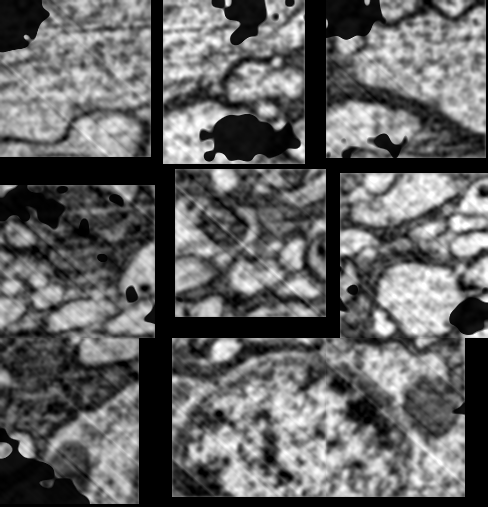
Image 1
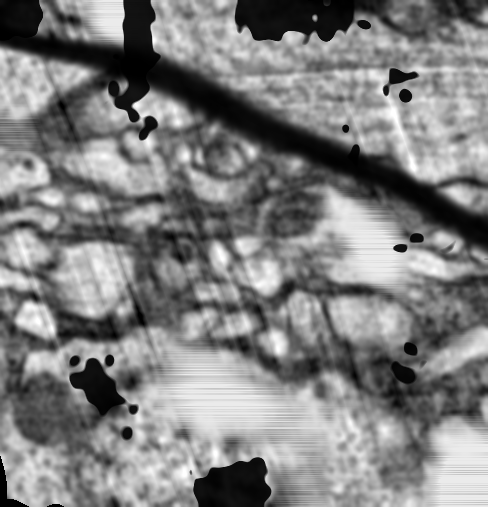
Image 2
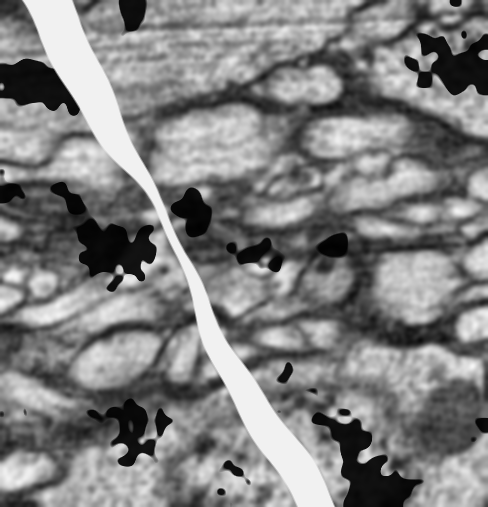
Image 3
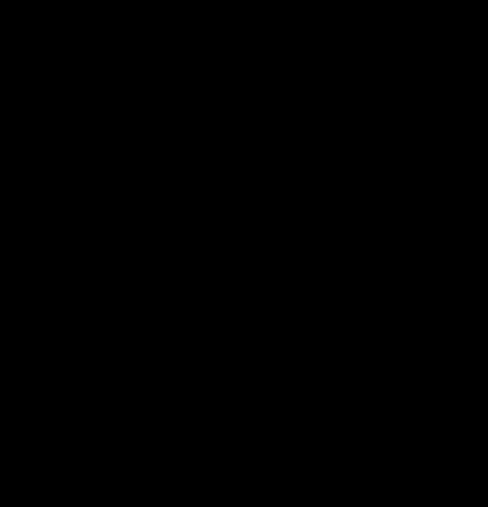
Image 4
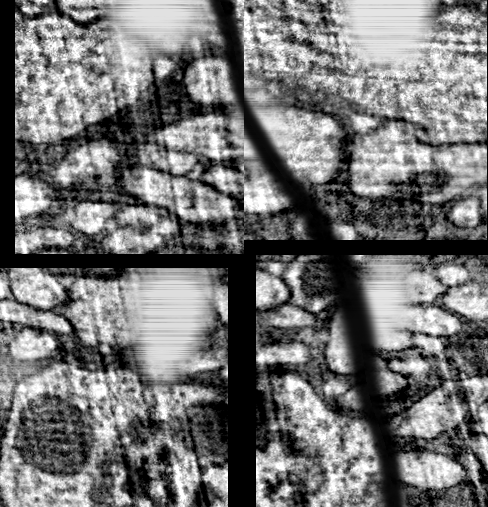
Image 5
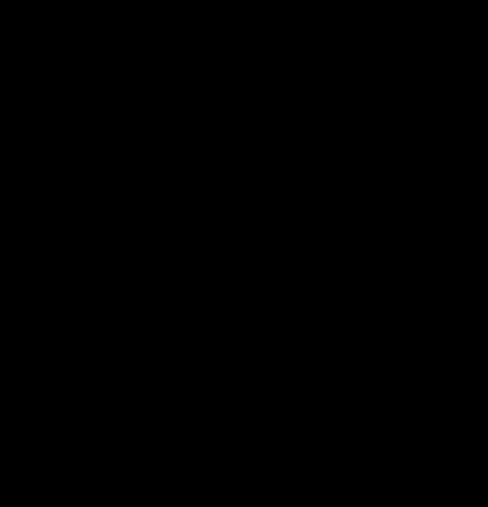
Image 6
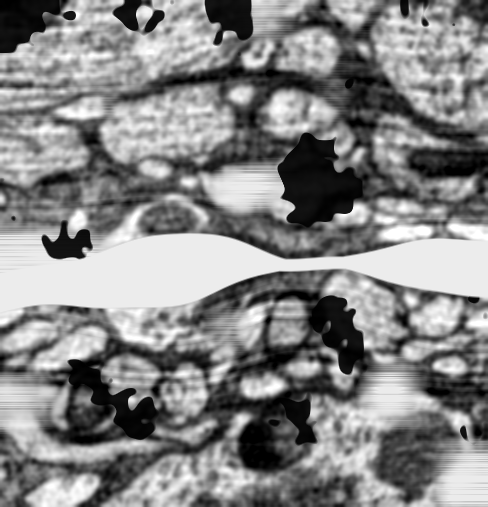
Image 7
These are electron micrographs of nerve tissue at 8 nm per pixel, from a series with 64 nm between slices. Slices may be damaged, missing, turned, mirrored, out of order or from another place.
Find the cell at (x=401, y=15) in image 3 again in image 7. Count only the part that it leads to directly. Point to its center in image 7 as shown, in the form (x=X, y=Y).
(x=351, y=2)

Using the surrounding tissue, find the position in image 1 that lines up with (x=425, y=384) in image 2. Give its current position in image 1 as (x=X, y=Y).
(x=47, y=405)

